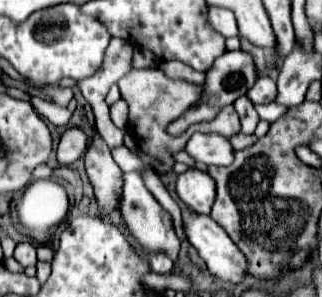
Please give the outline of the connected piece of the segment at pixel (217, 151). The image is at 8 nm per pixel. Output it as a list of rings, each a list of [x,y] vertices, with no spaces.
[[[193,133],[185,151],[205,165],[229,165],[233,161],[231,143],[219,133]]]

